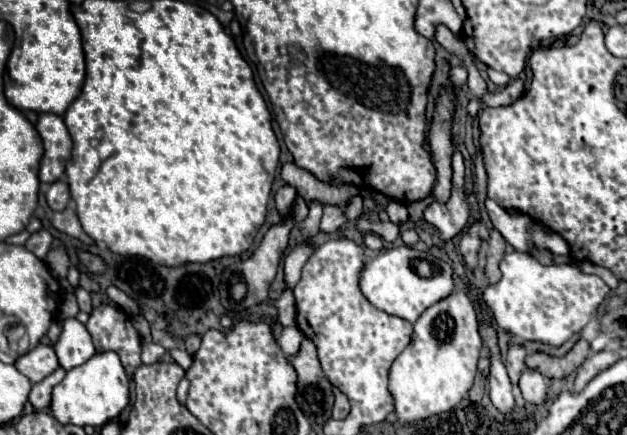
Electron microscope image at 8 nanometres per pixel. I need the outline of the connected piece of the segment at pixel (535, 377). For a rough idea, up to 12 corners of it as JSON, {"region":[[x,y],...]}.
{"region":[[537,370],[521,374],[525,402],[543,406],[549,384]]}

